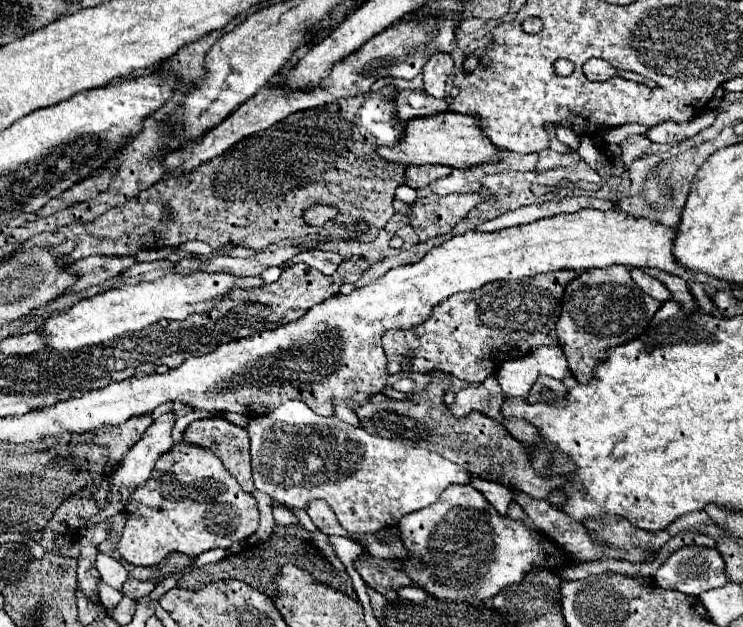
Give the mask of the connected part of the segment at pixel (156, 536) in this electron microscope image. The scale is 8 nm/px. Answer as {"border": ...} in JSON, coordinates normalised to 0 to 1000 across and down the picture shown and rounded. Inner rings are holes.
{"border":[[[249,705],[236,708],[225,724],[217,724],[203,762],[195,775],[184,781],[187,801],[174,801],[168,820],[168,842],[163,861],[157,868],[160,884],[184,903],[209,903],[227,880],[246,880],[252,887],[268,887],[284,874],[308,874],[319,861],[330,861],[343,852],[349,839],[349,813],[343,794],[330,785],[284,718],[273,718],[271,711],[252,711]]]}

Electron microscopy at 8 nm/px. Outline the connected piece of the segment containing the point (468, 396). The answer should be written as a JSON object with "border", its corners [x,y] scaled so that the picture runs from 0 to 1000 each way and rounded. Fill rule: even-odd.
{"border":[[[661,600],[645,616],[631,616],[631,619],[615,622],[612,641],[607,648],[602,648],[602,654],[618,667],[629,663],[634,657],[647,657],[672,673],[674,670],[674,660],[672,660],[674,644],[677,644],[674,616],[672,616],[669,603]]]}

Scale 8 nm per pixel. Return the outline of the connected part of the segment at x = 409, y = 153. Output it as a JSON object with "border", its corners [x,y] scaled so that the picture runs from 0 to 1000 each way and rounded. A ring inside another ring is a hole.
{"border":[[[596,179],[583,185],[553,188],[545,195],[545,211],[532,233],[507,233],[510,252],[521,252],[537,262],[596,262],[607,268],[631,268],[653,258],[669,258],[669,233],[645,207],[637,185]]]}

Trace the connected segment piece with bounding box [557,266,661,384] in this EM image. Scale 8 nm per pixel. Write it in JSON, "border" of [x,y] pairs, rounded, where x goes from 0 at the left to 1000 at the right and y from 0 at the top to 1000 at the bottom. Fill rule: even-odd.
{"border":[[[822,424],[814,431],[790,431],[760,456],[755,507],[750,514],[752,552],[760,561],[771,600],[787,612],[798,600],[801,574],[814,568],[814,555],[833,552],[857,539],[890,491],[890,482],[871,472],[865,463],[849,450],[847,427]],[[787,440],[787,453],[785,453]]]}

